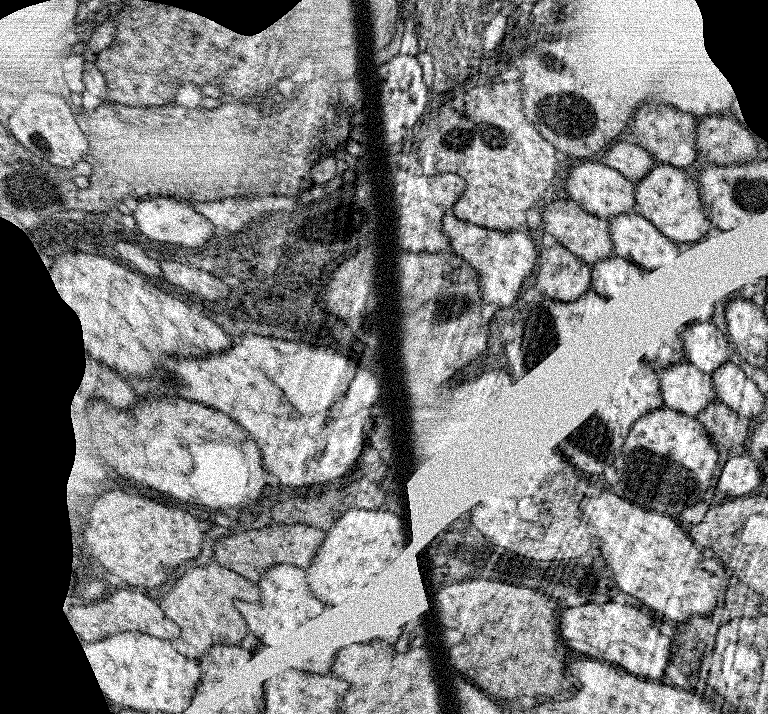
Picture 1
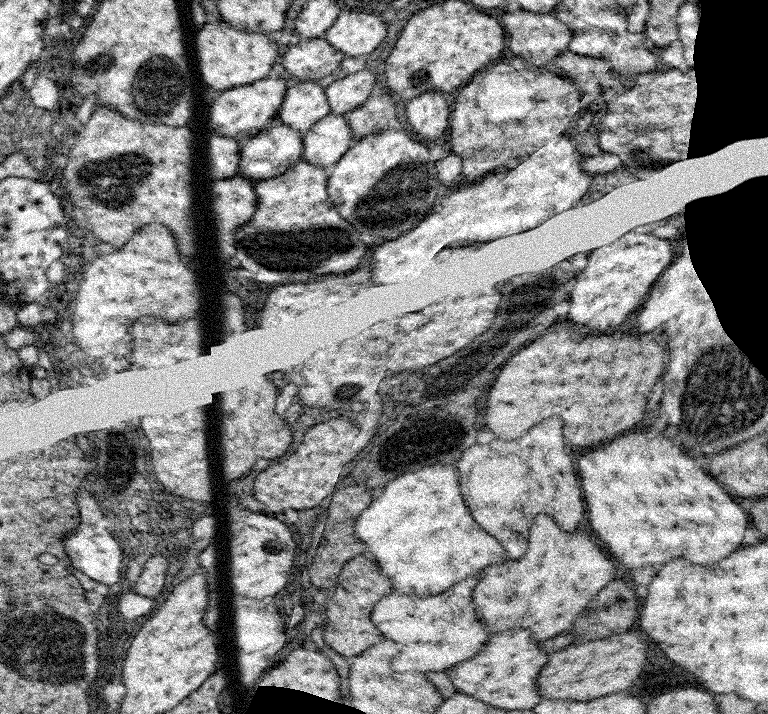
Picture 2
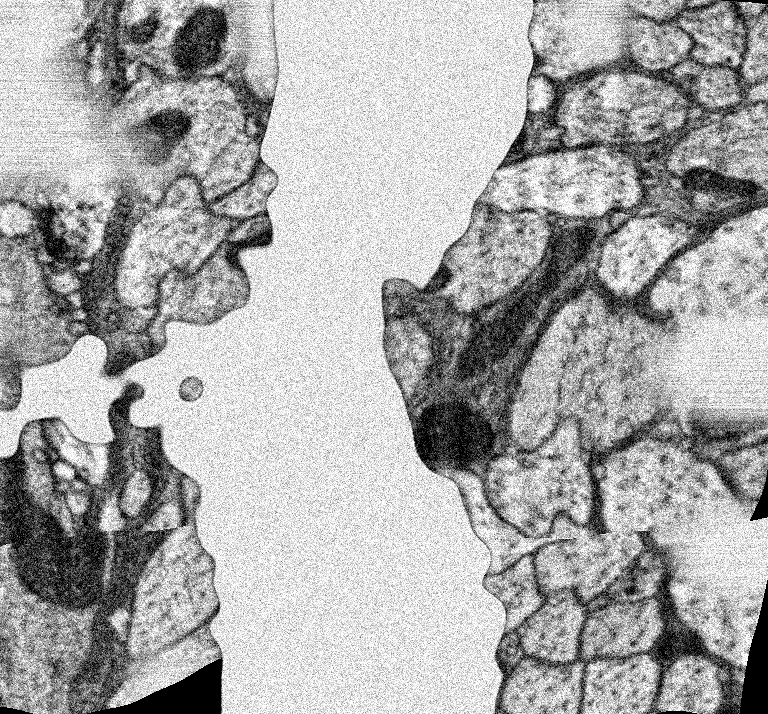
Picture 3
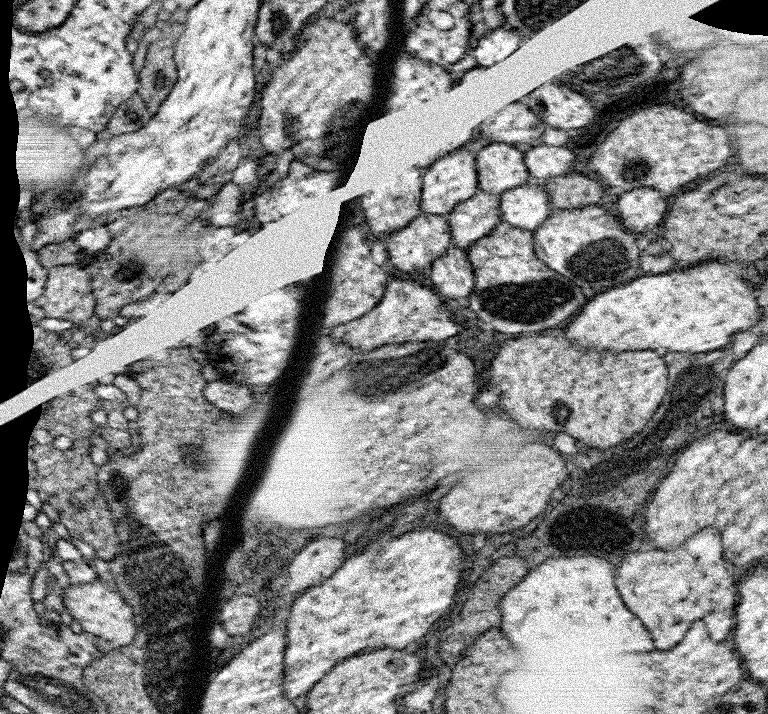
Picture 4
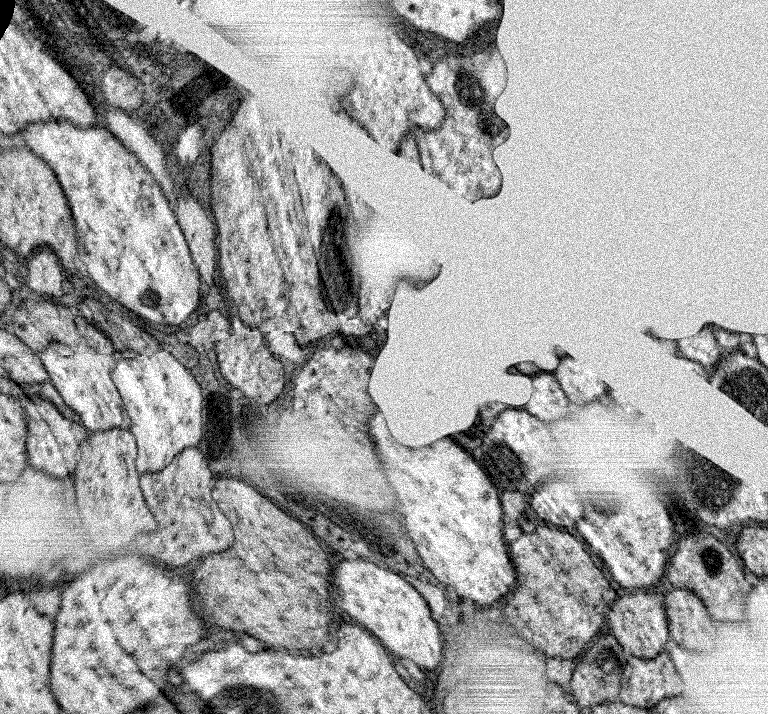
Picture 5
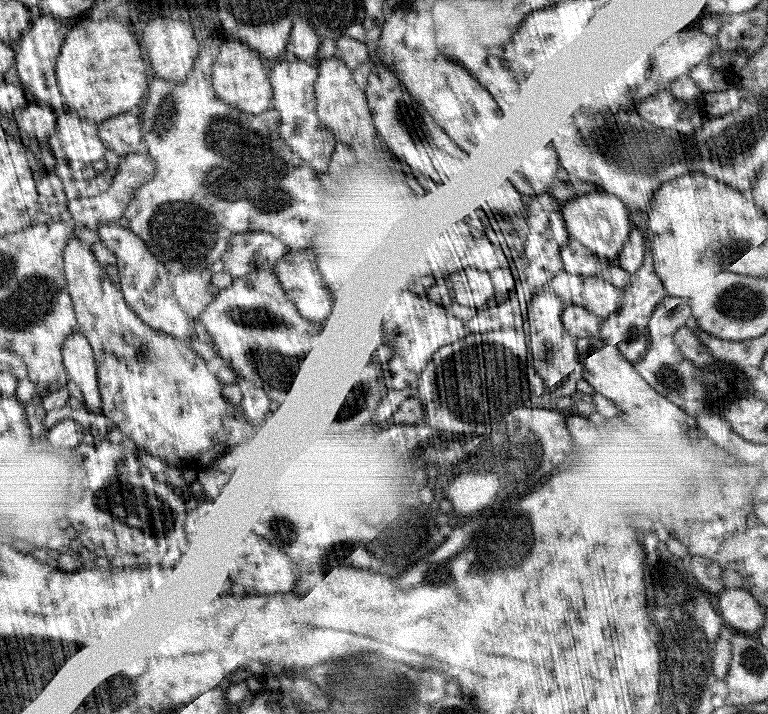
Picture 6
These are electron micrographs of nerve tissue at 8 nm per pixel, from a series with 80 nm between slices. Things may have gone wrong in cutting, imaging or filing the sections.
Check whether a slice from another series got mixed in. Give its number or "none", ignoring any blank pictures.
6

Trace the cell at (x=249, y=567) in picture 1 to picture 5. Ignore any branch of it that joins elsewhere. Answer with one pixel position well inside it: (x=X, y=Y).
(x=40, y=320)

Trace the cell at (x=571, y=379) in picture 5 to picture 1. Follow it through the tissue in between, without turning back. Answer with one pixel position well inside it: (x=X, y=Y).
(x=704, y=345)

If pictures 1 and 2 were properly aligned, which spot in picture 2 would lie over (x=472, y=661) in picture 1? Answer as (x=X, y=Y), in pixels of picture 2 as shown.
(x=596, y=417)

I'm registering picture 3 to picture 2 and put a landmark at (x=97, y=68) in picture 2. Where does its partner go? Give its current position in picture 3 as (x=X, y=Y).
(x=149, y=26)

